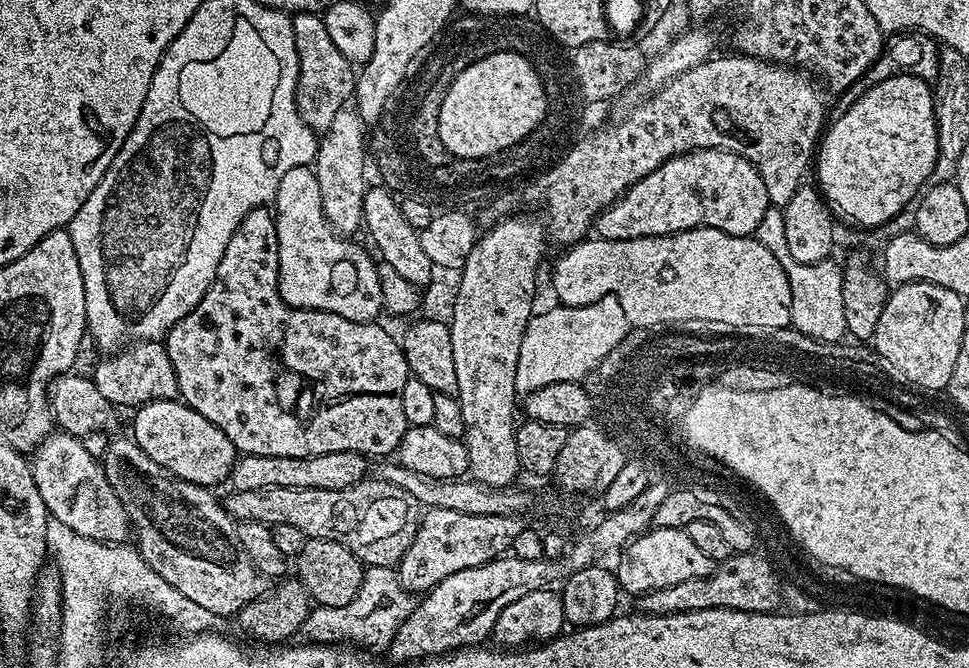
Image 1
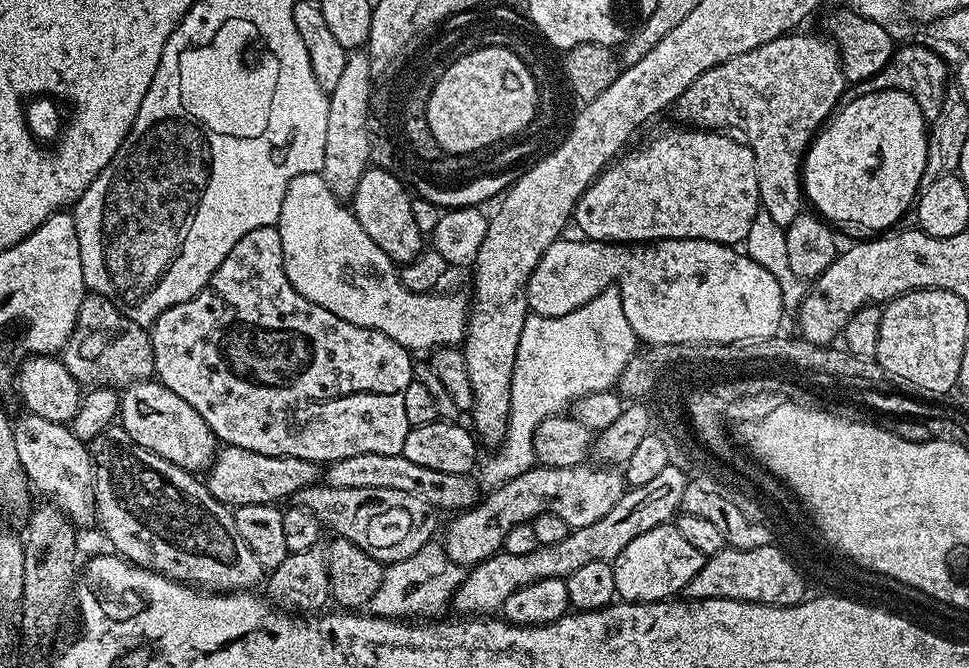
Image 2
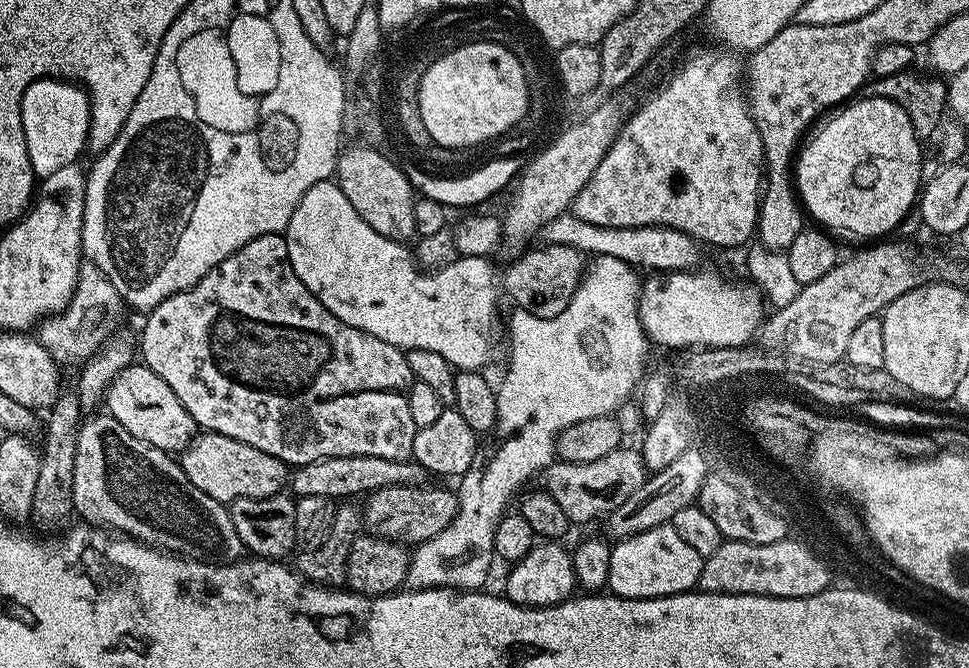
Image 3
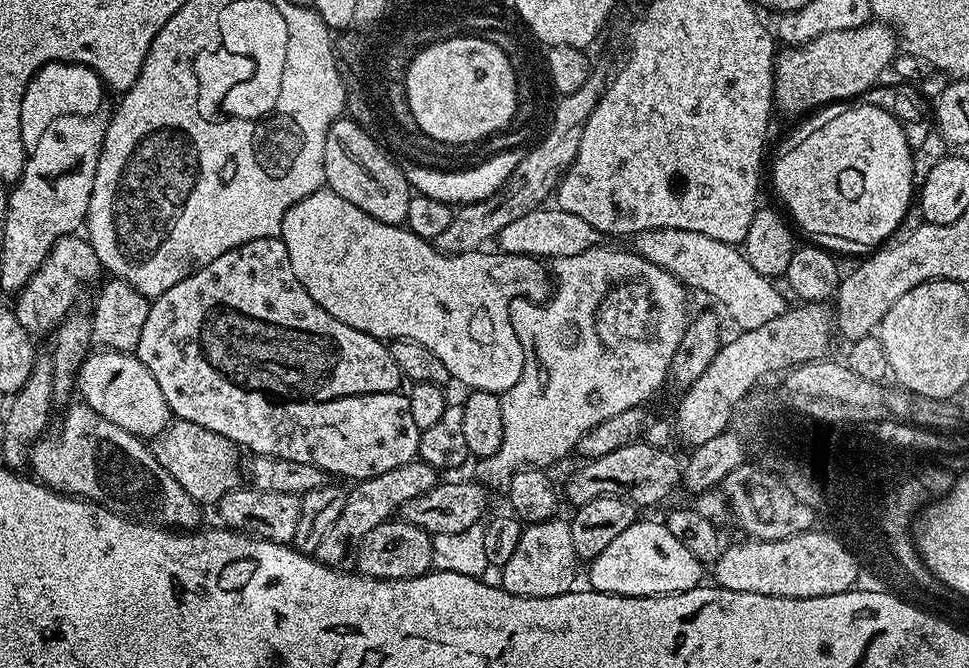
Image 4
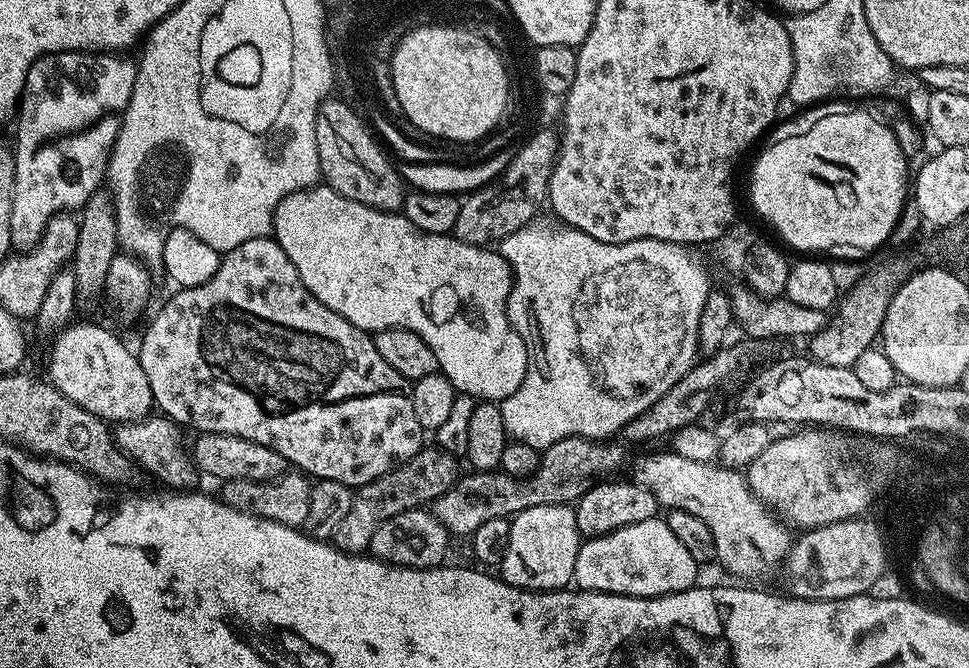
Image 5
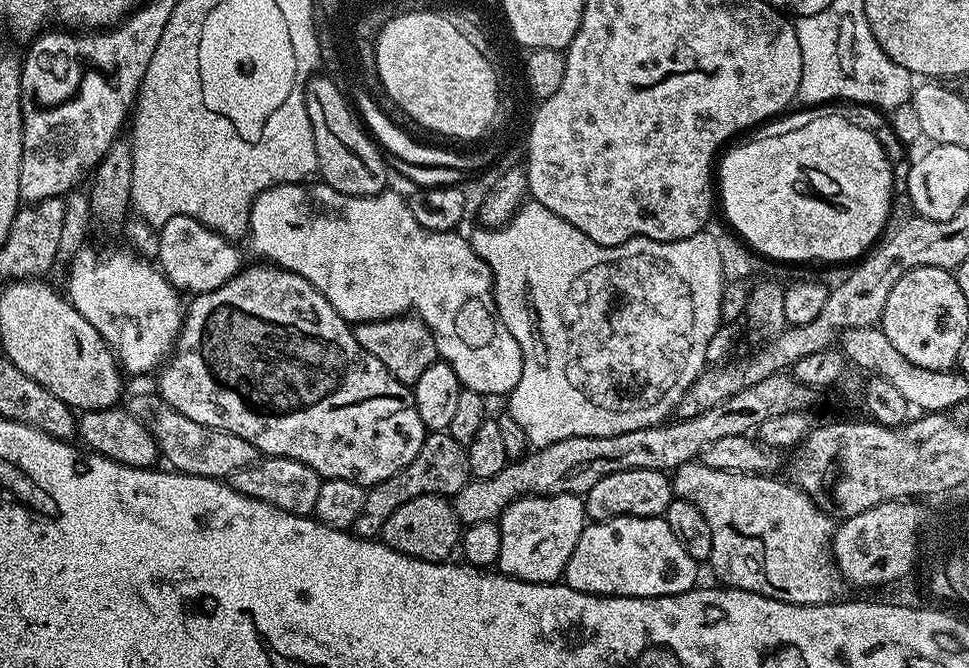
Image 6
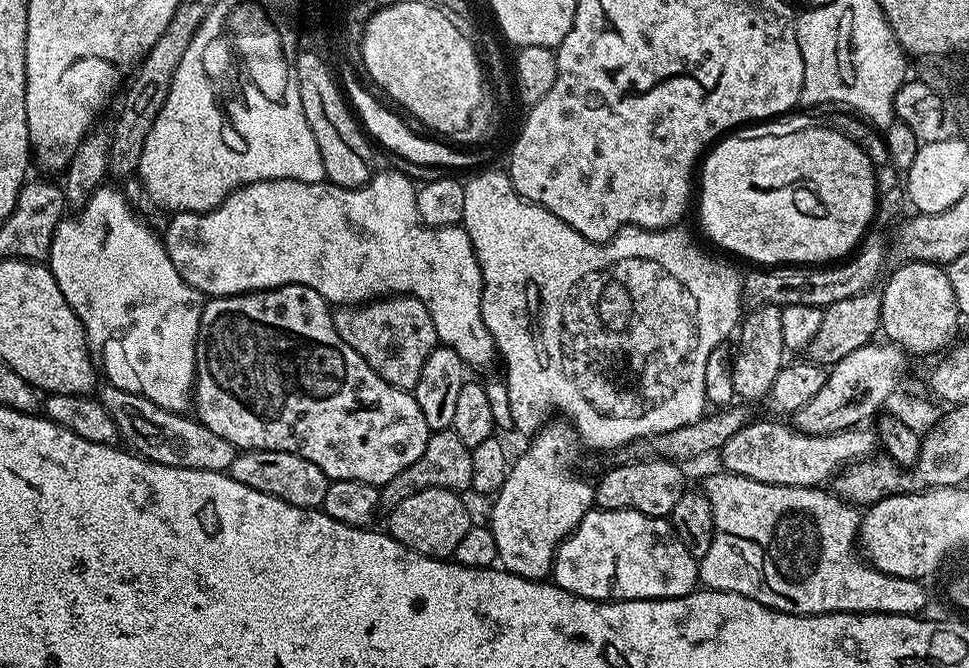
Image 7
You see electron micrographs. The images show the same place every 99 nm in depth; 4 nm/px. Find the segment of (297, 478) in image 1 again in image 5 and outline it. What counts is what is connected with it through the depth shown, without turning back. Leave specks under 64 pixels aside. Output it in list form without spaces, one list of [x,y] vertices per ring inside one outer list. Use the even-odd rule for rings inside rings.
[[[149,414],[142,420],[126,420],[114,428],[116,445],[136,463],[137,468],[148,472],[172,490],[192,490],[197,487],[198,469],[190,459],[186,440],[180,437],[181,425],[163,414]]]

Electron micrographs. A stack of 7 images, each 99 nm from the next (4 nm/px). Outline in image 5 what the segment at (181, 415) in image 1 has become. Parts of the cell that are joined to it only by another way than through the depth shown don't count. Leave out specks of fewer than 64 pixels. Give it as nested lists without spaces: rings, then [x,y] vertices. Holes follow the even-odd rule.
[[[73,322],[55,333],[56,341],[48,352],[47,379],[70,402],[82,406],[90,414],[105,422],[123,422],[126,420],[142,420],[153,411],[150,382],[146,382],[146,370],[142,370],[139,355],[132,352],[111,332],[100,324],[79,324]]]

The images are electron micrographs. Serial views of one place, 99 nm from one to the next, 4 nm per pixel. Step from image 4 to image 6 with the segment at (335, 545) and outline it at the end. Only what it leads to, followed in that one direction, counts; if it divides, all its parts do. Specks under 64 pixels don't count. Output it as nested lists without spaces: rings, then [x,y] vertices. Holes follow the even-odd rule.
[[[446,430],[429,431],[424,437],[422,450],[418,450],[410,466],[367,489],[362,514],[358,514],[358,518],[352,523],[351,531],[365,538],[379,537],[384,531],[386,518],[390,518],[390,514],[394,514],[398,506],[410,502],[410,498],[422,498],[426,494],[455,498],[458,490],[462,490],[462,486],[466,486],[471,479],[473,475],[467,447],[458,443]]]

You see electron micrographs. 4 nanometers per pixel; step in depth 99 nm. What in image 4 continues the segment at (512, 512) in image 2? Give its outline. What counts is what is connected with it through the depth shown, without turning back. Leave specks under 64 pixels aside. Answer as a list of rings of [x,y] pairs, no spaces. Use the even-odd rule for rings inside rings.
[[[637,442],[622,446],[622,450],[613,450],[611,454],[602,454],[602,458],[581,463],[581,468],[569,478],[568,485],[562,488],[563,495],[566,500],[568,495],[572,506],[603,496],[635,498],[641,505],[660,504],[682,484],[681,461],[676,461],[670,452],[667,447],[655,448],[648,443]]]

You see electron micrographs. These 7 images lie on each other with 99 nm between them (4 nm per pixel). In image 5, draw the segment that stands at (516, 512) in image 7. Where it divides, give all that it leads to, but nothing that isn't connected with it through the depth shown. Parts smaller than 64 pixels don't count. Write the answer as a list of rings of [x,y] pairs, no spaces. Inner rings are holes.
[[[571,504],[530,506],[511,517],[506,554],[498,566],[499,579],[526,592],[558,592],[574,581],[574,562],[582,537],[578,530],[576,509]]]

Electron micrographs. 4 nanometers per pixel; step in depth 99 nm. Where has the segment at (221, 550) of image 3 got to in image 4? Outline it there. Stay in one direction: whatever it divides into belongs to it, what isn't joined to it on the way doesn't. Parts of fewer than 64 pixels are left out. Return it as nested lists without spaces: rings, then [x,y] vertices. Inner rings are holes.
[[[72,402],[67,405],[68,413],[60,424],[57,436],[49,435],[32,445],[30,468],[33,468],[35,479],[49,488],[79,496],[81,500],[93,500],[96,504],[109,508],[119,516],[135,518],[162,528],[173,530],[196,530],[201,527],[201,505],[196,503],[162,466],[158,466],[158,458],[154,458],[151,447],[141,437],[122,430],[122,426],[114,426],[114,422],[106,422],[102,414],[98,414],[88,404]]]

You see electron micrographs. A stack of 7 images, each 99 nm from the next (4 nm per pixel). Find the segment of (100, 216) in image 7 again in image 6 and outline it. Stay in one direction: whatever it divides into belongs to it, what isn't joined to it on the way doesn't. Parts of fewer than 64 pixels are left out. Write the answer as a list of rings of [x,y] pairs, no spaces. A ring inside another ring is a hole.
[[[86,246],[72,260],[68,272],[68,289],[66,295],[69,302],[98,330],[98,334],[112,349],[121,369],[125,373],[133,372],[140,376],[143,372],[155,373],[167,361],[176,347],[176,339],[184,321],[185,305],[180,304],[181,293],[172,287],[164,273],[151,259],[145,259],[127,247],[108,248],[99,252],[93,246]]]

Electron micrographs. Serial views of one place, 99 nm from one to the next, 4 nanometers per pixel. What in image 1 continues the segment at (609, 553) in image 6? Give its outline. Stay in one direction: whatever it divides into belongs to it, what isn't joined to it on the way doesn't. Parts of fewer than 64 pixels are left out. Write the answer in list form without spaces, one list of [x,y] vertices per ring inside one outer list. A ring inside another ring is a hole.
[[[652,528],[627,545],[618,559],[620,561],[614,564],[616,580],[625,593],[635,594],[658,590],[662,586],[678,586],[678,582],[686,582],[686,578],[709,576],[714,567],[714,562],[698,550],[683,528]]]

